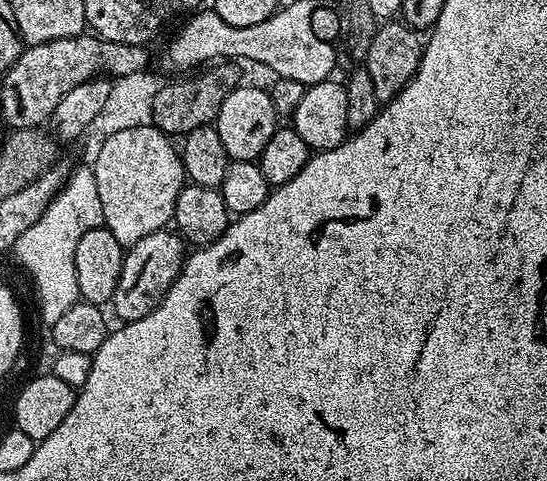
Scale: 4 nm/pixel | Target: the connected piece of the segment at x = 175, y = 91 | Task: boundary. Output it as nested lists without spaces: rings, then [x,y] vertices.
[[[216,62],[203,70],[197,71],[197,76],[189,80],[176,80],[173,84],[166,83],[160,86],[154,97],[153,110],[150,120],[162,132],[167,132],[169,137],[182,138],[190,130],[203,124],[212,124],[219,112],[222,102],[226,102],[226,94],[241,87],[241,65],[236,62]]]

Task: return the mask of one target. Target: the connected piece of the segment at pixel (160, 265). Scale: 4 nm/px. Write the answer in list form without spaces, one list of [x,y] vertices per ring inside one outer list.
[[[172,230],[146,234],[146,238],[127,245],[122,274],[118,274],[118,286],[110,301],[110,308],[116,311],[120,322],[146,318],[146,314],[153,312],[180,276],[180,267],[184,265],[185,259],[185,241]]]

